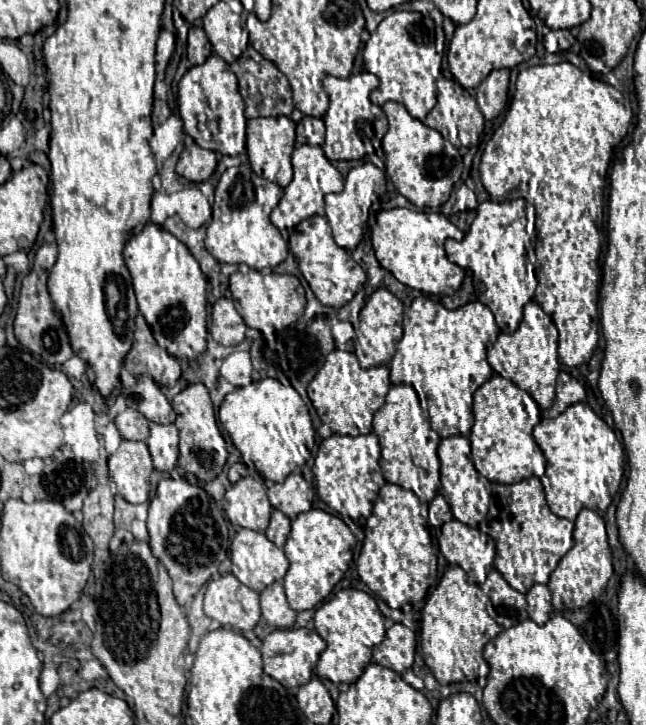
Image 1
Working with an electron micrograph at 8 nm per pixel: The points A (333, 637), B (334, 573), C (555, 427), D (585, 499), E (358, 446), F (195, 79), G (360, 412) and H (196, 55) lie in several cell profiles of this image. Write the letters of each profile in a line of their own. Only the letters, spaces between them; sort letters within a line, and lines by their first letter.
A
B
C D
E
F
G
H

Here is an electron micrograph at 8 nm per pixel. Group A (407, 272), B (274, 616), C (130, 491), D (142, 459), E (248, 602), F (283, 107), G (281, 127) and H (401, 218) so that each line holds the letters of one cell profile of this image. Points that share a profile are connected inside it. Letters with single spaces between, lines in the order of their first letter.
A H
B
C D
E
F
G

